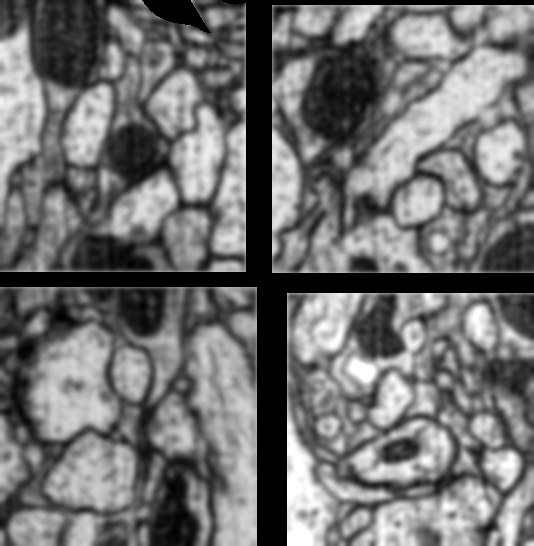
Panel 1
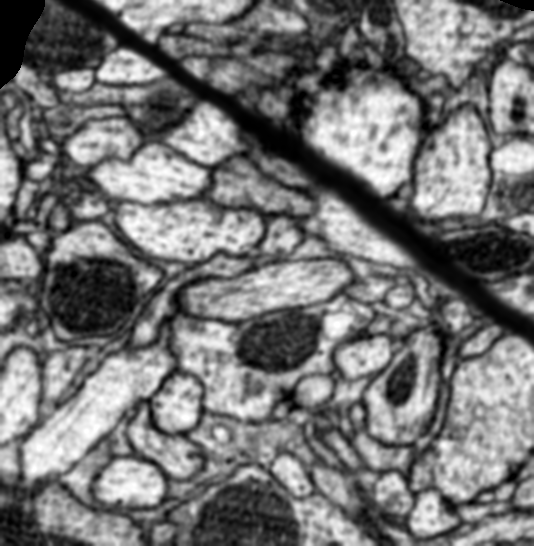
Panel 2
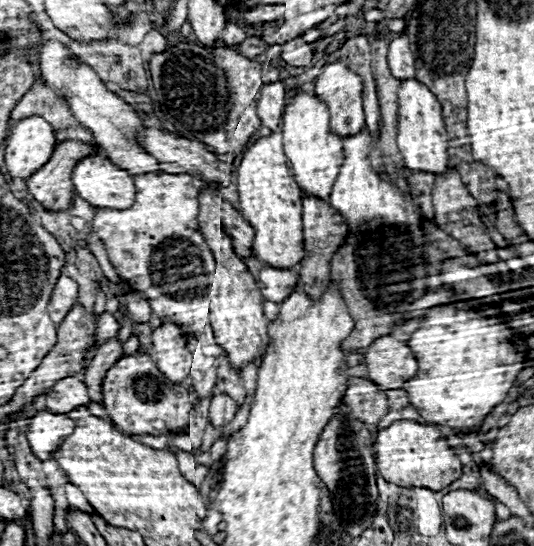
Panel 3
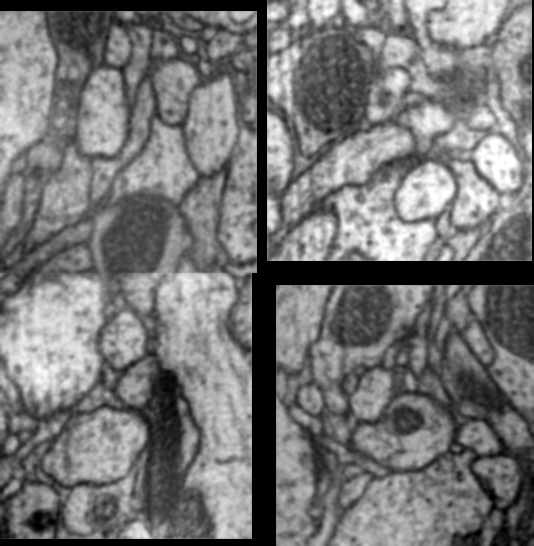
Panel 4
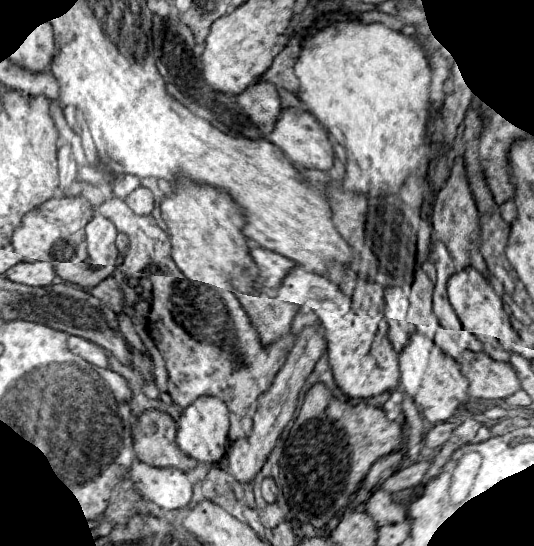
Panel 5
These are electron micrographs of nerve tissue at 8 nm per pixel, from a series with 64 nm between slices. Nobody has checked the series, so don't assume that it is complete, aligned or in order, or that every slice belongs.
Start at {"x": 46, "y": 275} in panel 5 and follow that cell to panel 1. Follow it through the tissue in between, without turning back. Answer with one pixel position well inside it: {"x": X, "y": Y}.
{"x": 490, "y": 433}

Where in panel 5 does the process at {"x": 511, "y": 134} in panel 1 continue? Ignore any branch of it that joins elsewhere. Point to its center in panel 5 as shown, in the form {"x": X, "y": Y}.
{"x": 170, "y": 489}

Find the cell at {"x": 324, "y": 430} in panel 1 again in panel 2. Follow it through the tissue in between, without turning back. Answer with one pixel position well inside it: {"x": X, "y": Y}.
{"x": 400, "y": 297}

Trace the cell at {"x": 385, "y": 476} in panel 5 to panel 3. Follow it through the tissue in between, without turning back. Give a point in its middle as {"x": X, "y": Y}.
{"x": 251, "y": 48}

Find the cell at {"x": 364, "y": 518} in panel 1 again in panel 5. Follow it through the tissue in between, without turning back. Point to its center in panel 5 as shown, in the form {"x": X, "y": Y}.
{"x": 66, "y": 167}

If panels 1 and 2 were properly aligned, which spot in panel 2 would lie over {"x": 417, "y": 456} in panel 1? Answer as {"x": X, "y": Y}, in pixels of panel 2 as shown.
{"x": 409, "y": 396}

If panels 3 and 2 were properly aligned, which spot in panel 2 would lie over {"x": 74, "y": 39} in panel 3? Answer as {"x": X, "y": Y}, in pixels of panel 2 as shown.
{"x": 27, "y": 425}

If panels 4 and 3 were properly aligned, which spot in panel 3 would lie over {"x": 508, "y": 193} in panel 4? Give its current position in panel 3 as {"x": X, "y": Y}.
{"x": 17, "y": 181}

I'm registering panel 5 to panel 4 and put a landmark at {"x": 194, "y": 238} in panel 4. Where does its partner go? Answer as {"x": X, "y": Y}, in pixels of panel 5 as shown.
{"x": 351, "y": 268}

